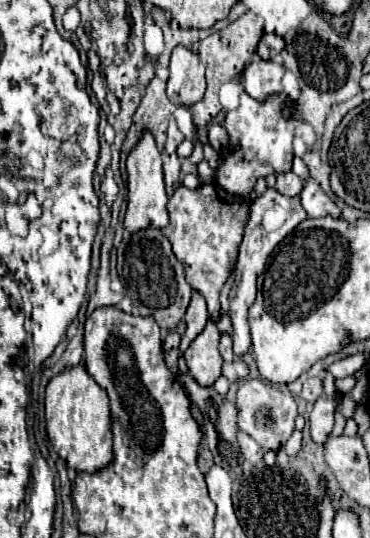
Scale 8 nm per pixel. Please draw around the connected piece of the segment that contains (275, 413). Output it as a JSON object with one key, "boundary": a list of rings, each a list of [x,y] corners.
{"boundary":[[[251,378],[239,384],[237,410],[239,410],[239,430],[247,432],[265,452],[281,450],[287,438],[295,430],[295,418],[297,418],[295,398],[289,392],[281,392],[275,386],[265,384],[265,380]]]}

